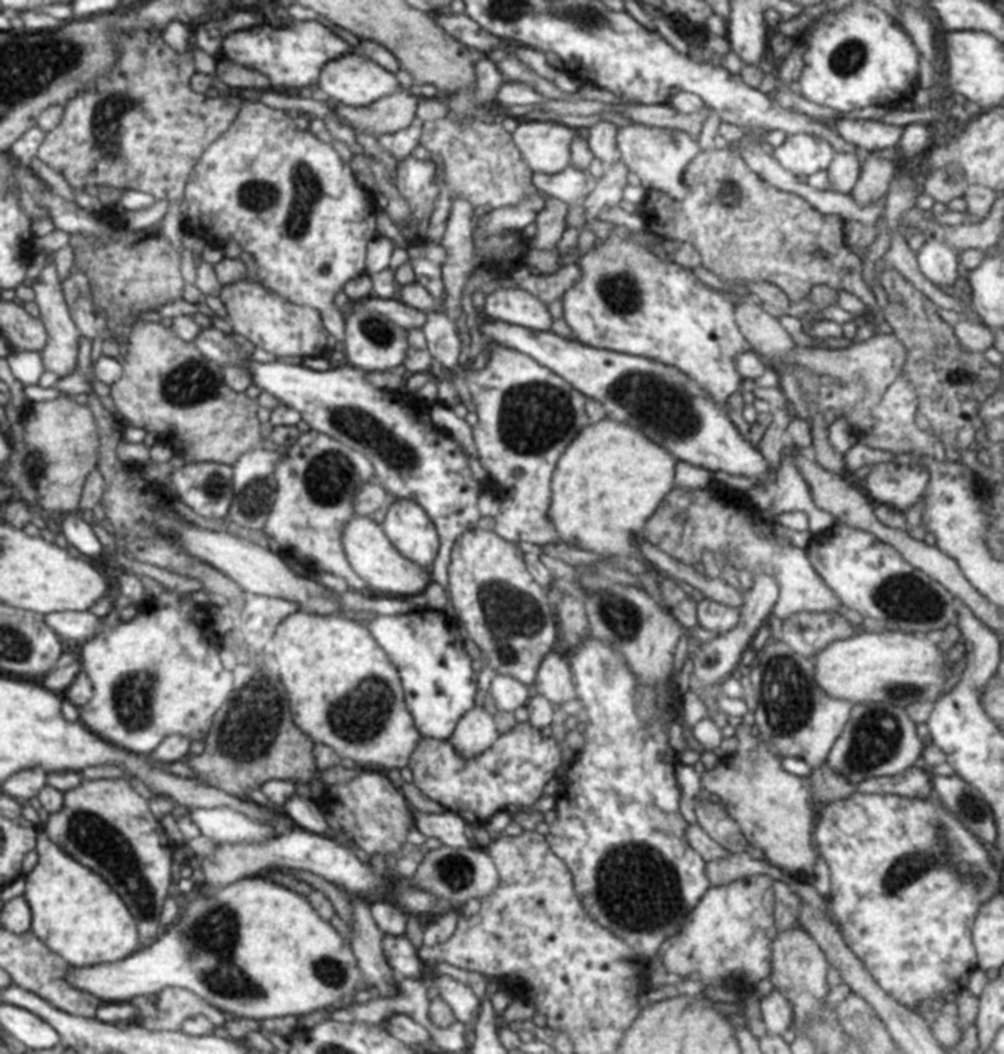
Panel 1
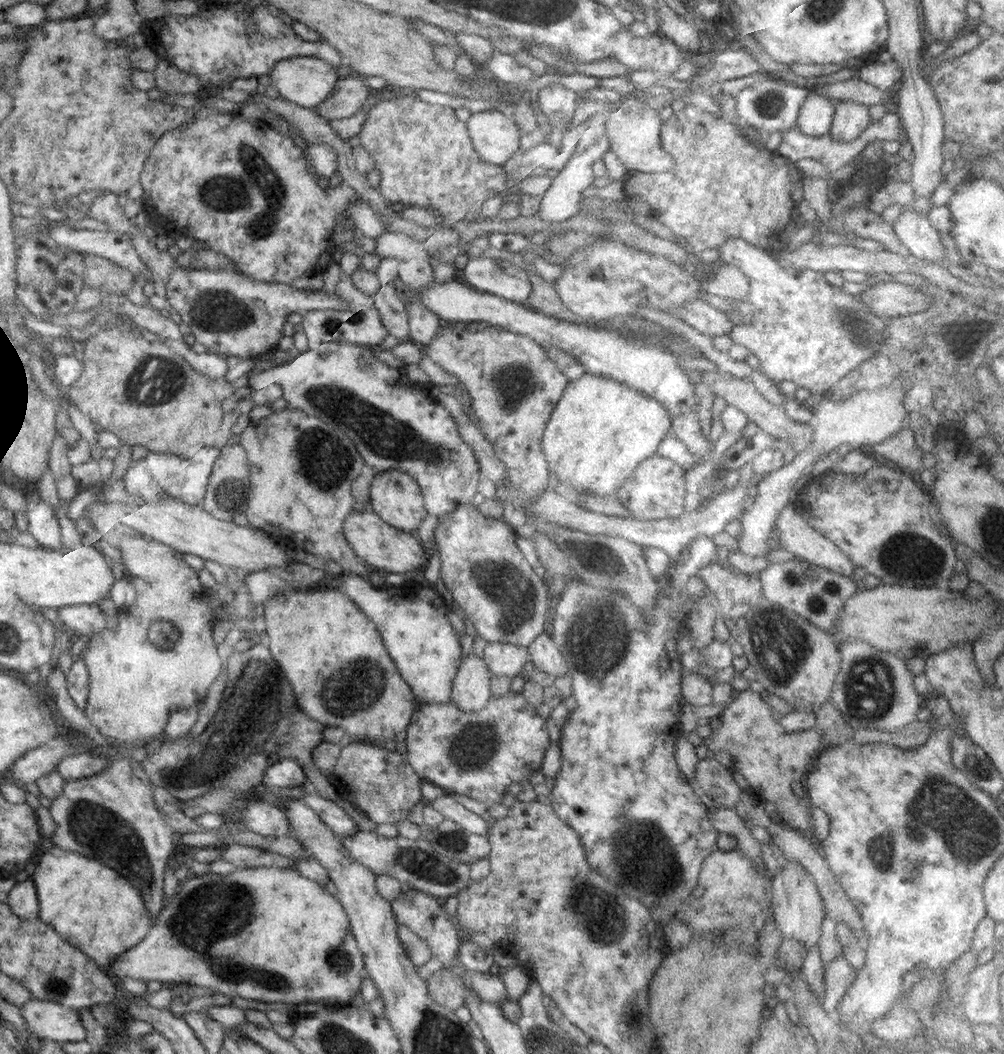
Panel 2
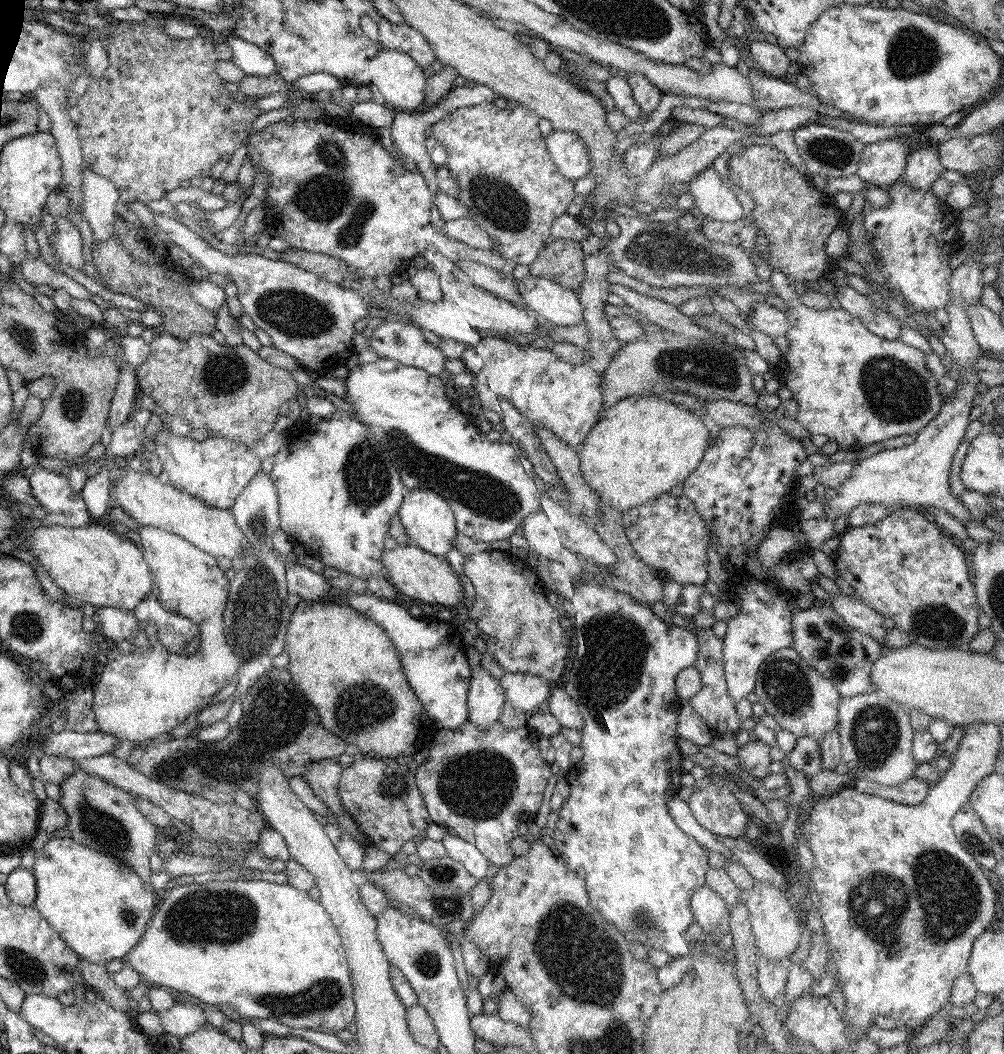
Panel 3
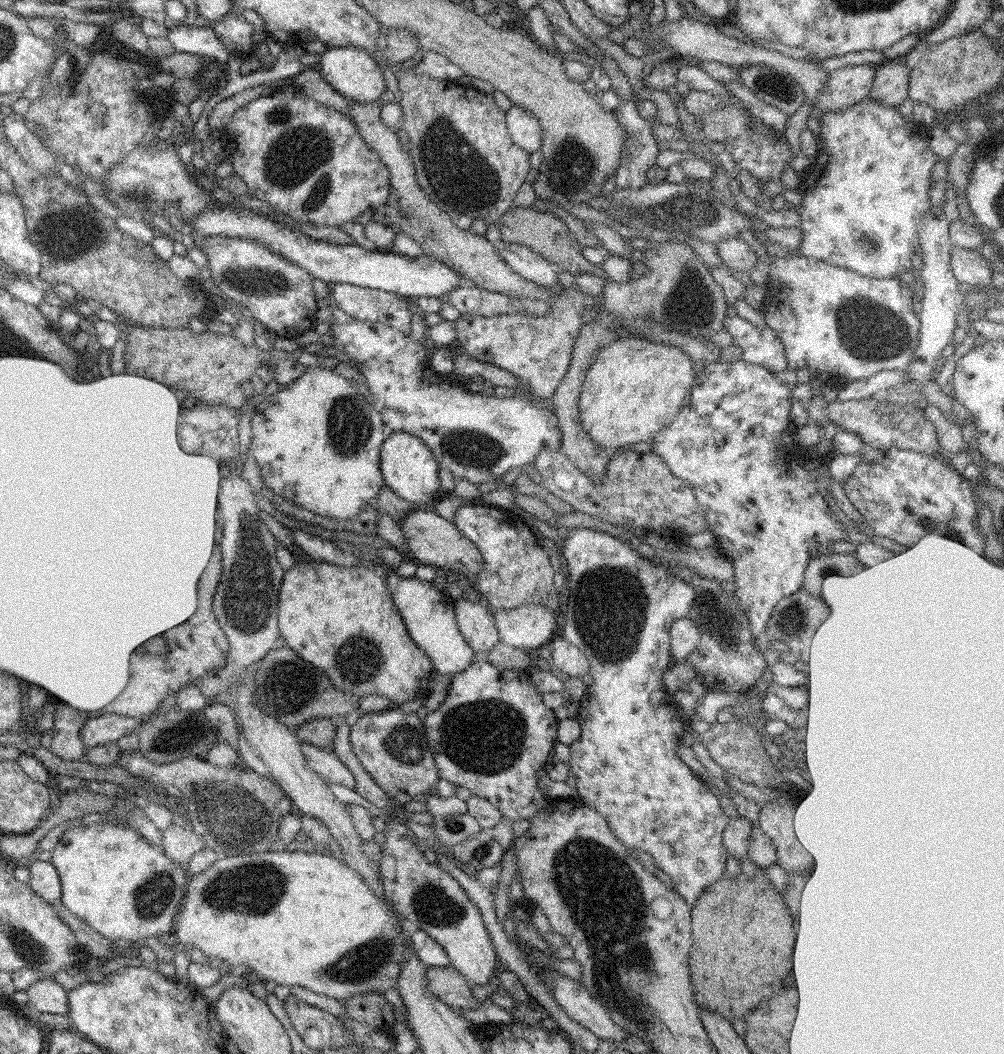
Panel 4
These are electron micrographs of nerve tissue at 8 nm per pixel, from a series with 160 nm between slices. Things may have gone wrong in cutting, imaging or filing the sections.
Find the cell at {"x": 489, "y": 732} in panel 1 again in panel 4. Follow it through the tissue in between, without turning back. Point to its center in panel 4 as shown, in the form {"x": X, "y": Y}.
{"x": 476, "y": 621}

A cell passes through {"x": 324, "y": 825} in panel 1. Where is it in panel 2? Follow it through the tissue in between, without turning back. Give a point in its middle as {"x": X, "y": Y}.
{"x": 341, "y": 823}

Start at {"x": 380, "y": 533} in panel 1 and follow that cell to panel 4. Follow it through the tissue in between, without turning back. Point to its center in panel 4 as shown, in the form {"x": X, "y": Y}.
{"x": 433, "y": 541}

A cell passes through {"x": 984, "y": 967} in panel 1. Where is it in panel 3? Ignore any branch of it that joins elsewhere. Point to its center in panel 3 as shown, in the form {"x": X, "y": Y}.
{"x": 996, "y": 961}

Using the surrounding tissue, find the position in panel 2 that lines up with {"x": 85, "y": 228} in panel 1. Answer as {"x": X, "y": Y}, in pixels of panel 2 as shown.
{"x": 39, "y": 231}

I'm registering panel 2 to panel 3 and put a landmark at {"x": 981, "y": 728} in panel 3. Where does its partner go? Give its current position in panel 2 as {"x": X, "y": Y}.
{"x": 977, "y": 660}

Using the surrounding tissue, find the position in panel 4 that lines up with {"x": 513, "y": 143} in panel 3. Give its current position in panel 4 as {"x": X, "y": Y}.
{"x": 468, "y": 112}

